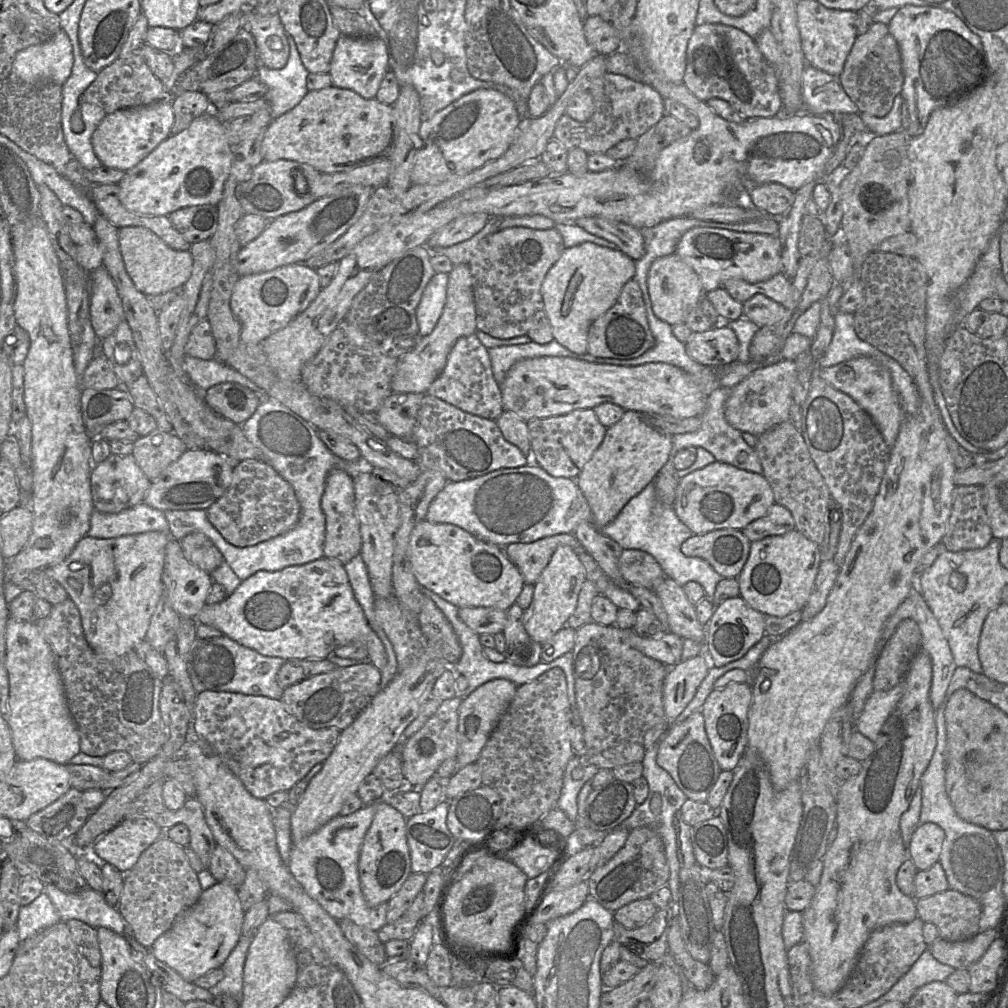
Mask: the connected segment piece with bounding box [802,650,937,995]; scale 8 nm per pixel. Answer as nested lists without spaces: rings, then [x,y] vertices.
[[[920,650],[911,661],[903,680],[903,694],[874,742],[872,754],[862,762],[857,775],[840,783],[837,794],[837,835],[821,859],[823,871],[820,882],[815,886],[811,903],[802,912],[803,940],[808,944],[811,957],[811,979],[821,994],[832,995],[844,986],[873,931],[893,923],[909,923],[918,917],[914,897],[901,892],[896,875],[899,867],[909,858],[908,847],[901,834],[900,817],[909,807],[937,743],[936,710],[929,697],[931,681],[931,658],[927,652]]]

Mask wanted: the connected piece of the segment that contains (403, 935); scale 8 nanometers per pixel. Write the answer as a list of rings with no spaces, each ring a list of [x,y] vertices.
[[[421,890],[414,898],[410,907],[395,922],[385,924],[379,931],[378,937],[382,943],[399,939],[410,941],[421,922],[424,892]]]

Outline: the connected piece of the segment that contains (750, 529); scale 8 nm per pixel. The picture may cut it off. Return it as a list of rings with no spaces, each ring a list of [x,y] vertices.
[[[775,502],[763,517],[754,520],[742,531],[753,542],[771,535],[785,534],[794,528],[792,513],[785,506]]]

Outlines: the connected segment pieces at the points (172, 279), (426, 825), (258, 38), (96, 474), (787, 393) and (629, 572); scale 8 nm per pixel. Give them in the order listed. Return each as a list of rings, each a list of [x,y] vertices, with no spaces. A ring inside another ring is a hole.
[[[126,226],[118,229],[120,252],[125,270],[137,290],[146,296],[180,292],[192,271],[193,259],[190,250],[174,250],[155,233],[144,227]]]
[[[447,799],[436,807],[413,815],[406,821],[406,839],[411,872],[428,874],[444,861],[455,838],[447,828]]]
[[[245,9],[242,12],[242,27],[248,30],[255,40],[260,64],[270,69],[281,69],[287,64],[290,47],[287,33],[278,14],[263,16]]]
[[[110,454],[107,459],[93,466],[90,475],[94,510],[114,514],[143,503],[150,485],[151,482],[137,465],[132,454]]]
[[[779,360],[761,367],[731,388],[725,403],[725,418],[734,428],[756,438],[772,427],[791,420],[792,394],[798,376],[794,360]]]
[[[623,550],[619,570],[628,585],[642,586],[654,591],[667,577],[657,560],[642,550]]]

